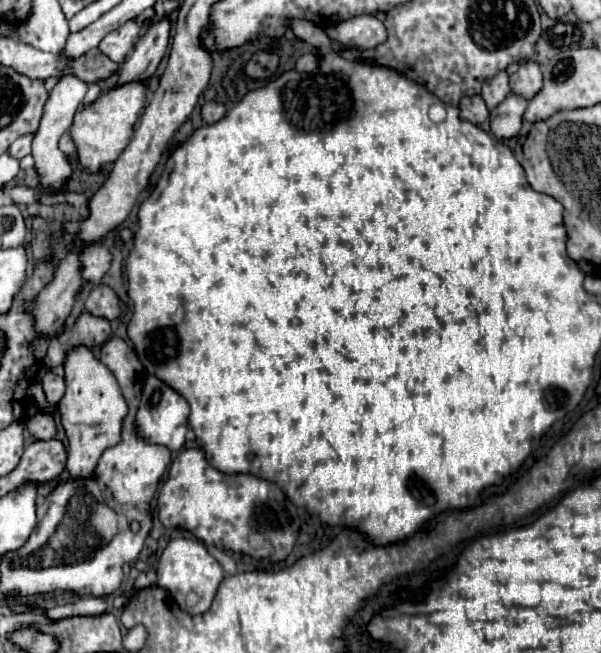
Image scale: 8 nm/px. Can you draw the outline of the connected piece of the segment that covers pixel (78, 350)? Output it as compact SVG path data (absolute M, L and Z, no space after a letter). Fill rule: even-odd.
M76 346L70 352L66 352L64 378L66 378L66 394L56 404L50 404L46 400L42 386L38 382L30 383L27 396L40 406L42 412L60 414L60 424L68 438L68 464L66 466L70 470L70 476L72 478L92 476L100 454L106 448L116 446L120 442L122 422L128 414L128 406L124 402L124 396L112 372L108 372L108 368L98 358L94 358L92 350L88 350L86 346Z

